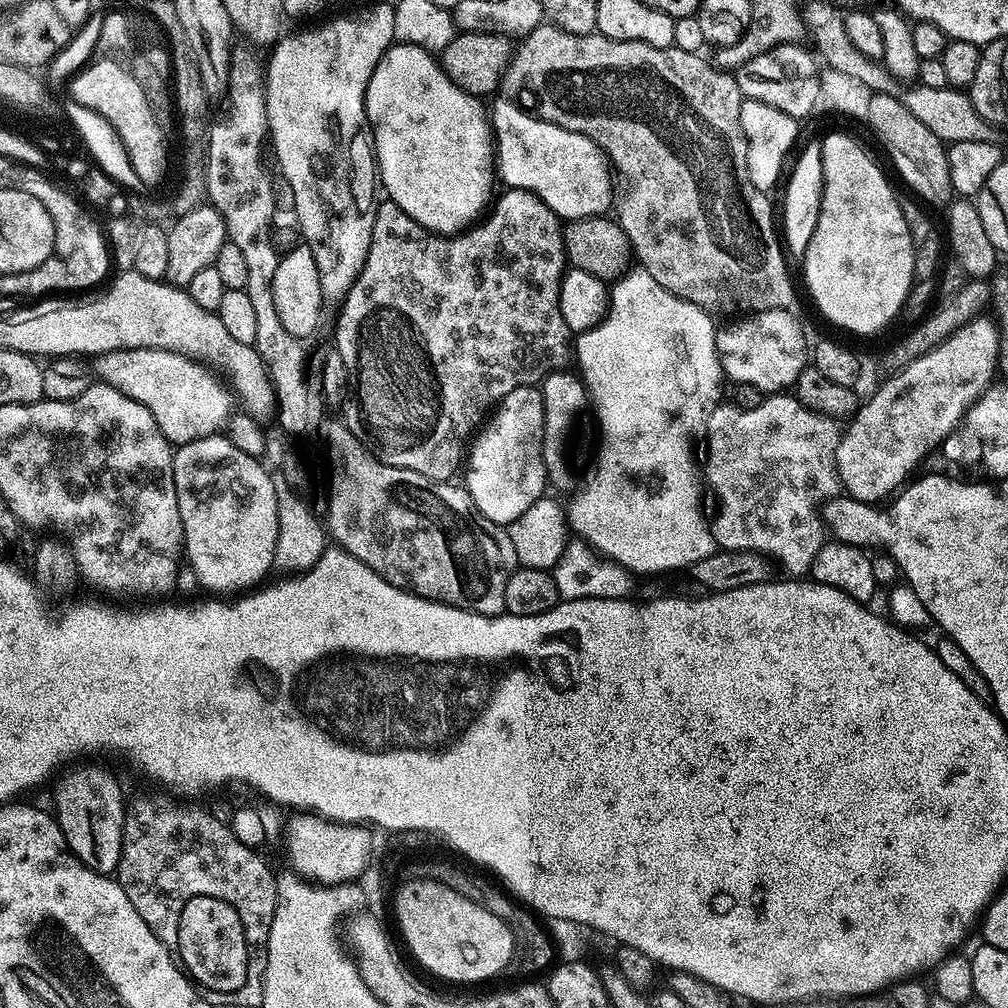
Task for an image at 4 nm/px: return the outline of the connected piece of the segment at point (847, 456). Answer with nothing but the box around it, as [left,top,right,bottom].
[836,319,1000,504]

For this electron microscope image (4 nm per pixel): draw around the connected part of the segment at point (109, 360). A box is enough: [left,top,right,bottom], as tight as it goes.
[90,348,234,446]

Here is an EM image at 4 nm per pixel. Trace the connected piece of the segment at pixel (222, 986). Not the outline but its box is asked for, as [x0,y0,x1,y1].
[175,900,254,992]

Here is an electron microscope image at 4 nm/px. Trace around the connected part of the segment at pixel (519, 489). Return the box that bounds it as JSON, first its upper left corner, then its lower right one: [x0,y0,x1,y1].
[462,386,548,526]

